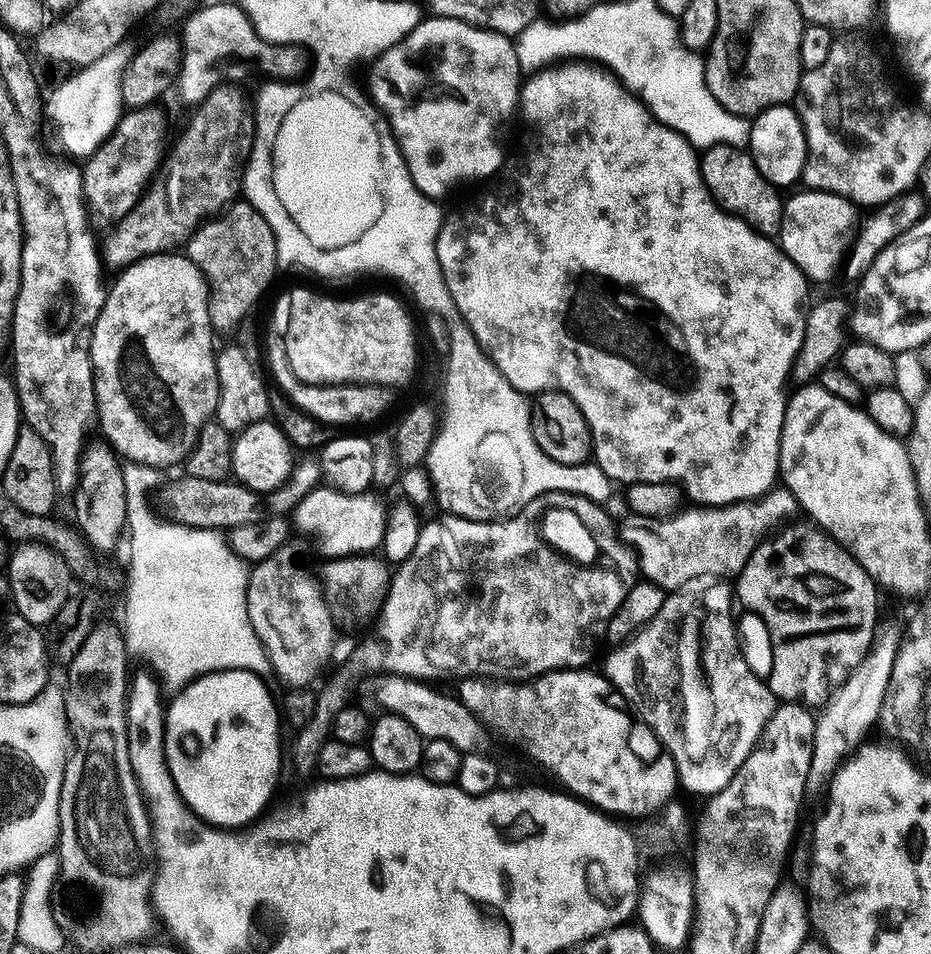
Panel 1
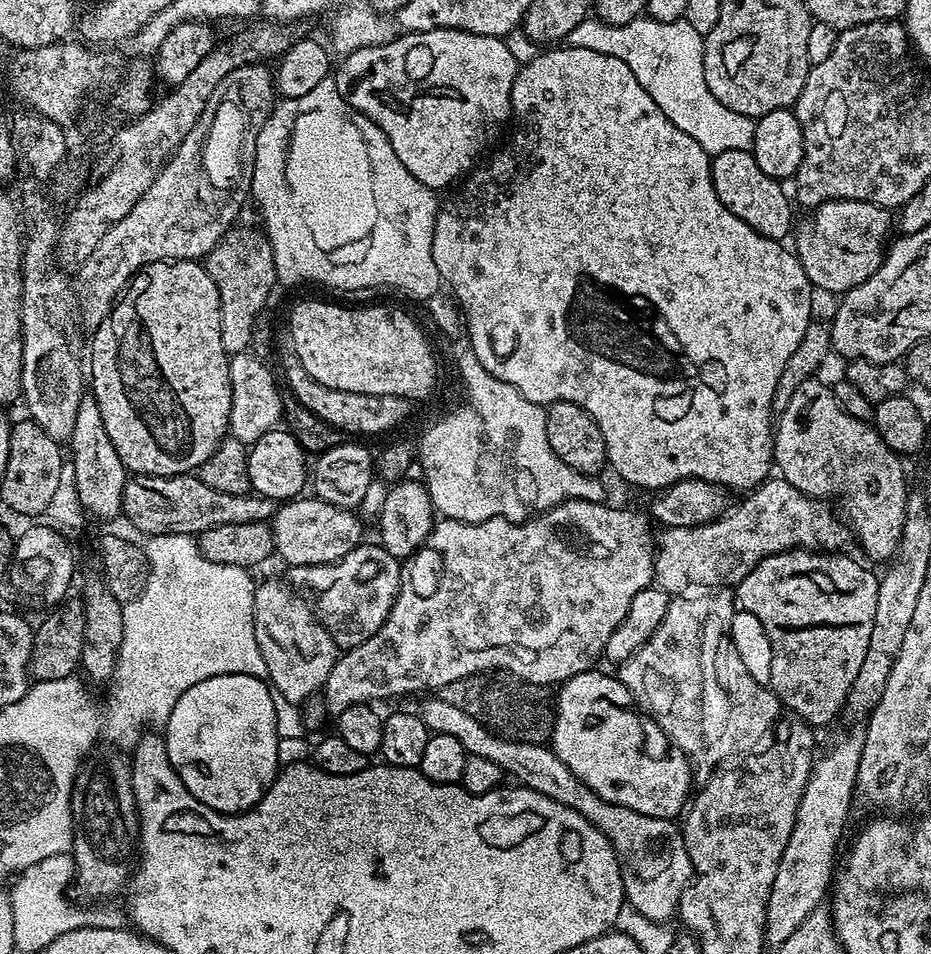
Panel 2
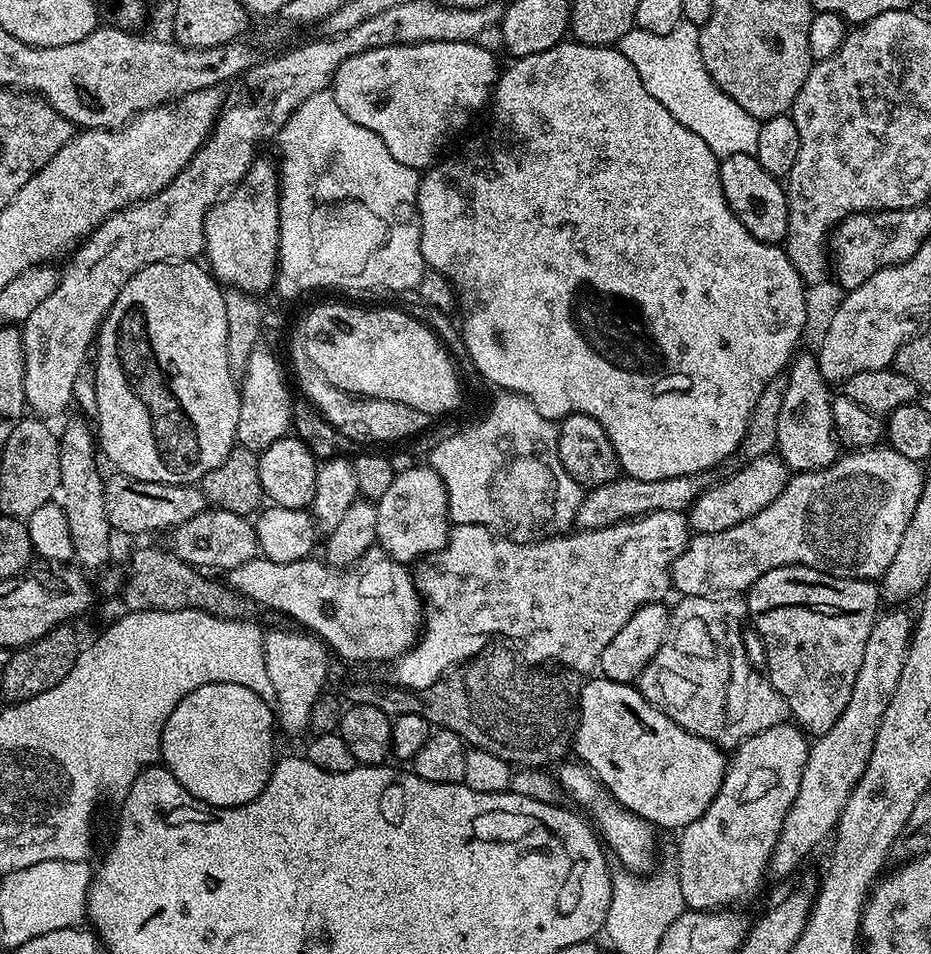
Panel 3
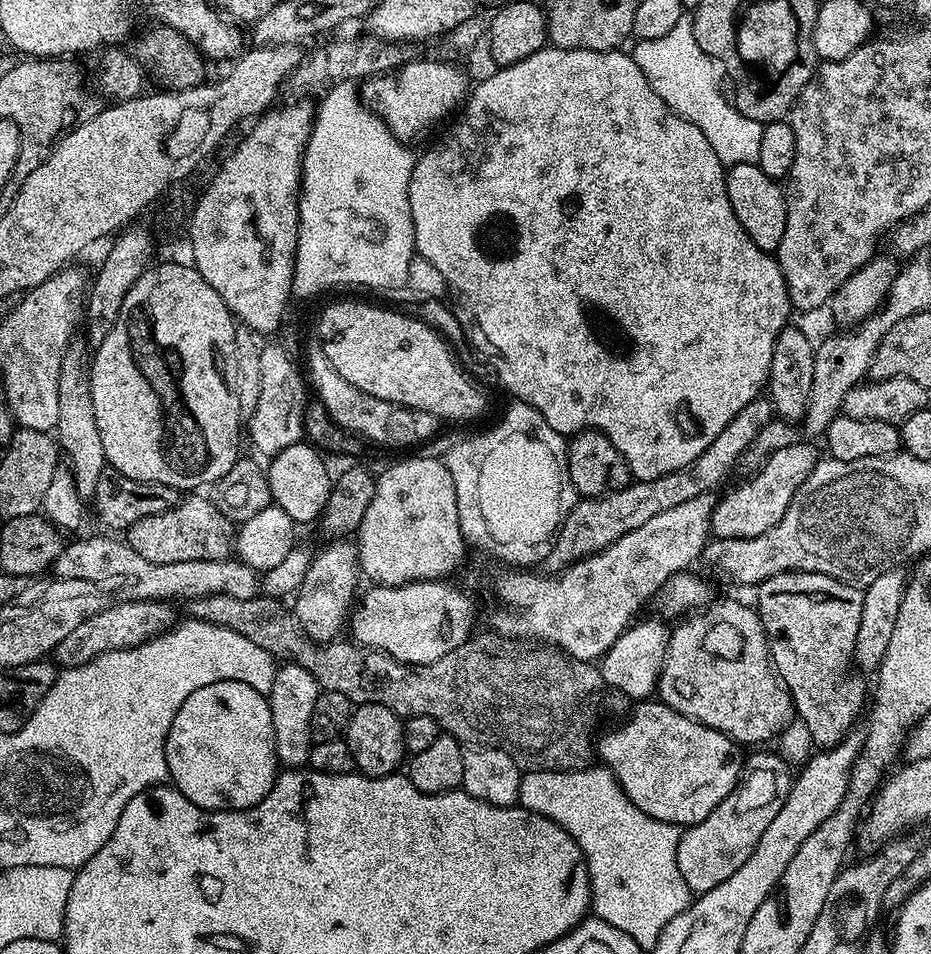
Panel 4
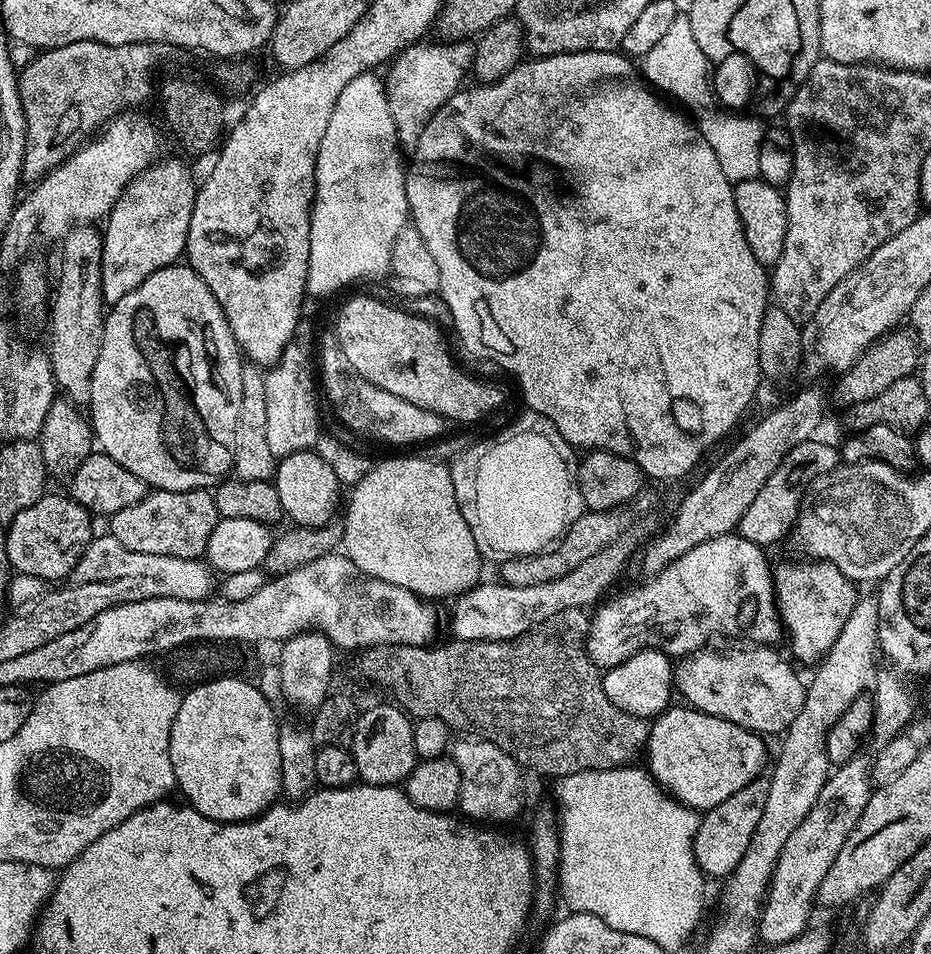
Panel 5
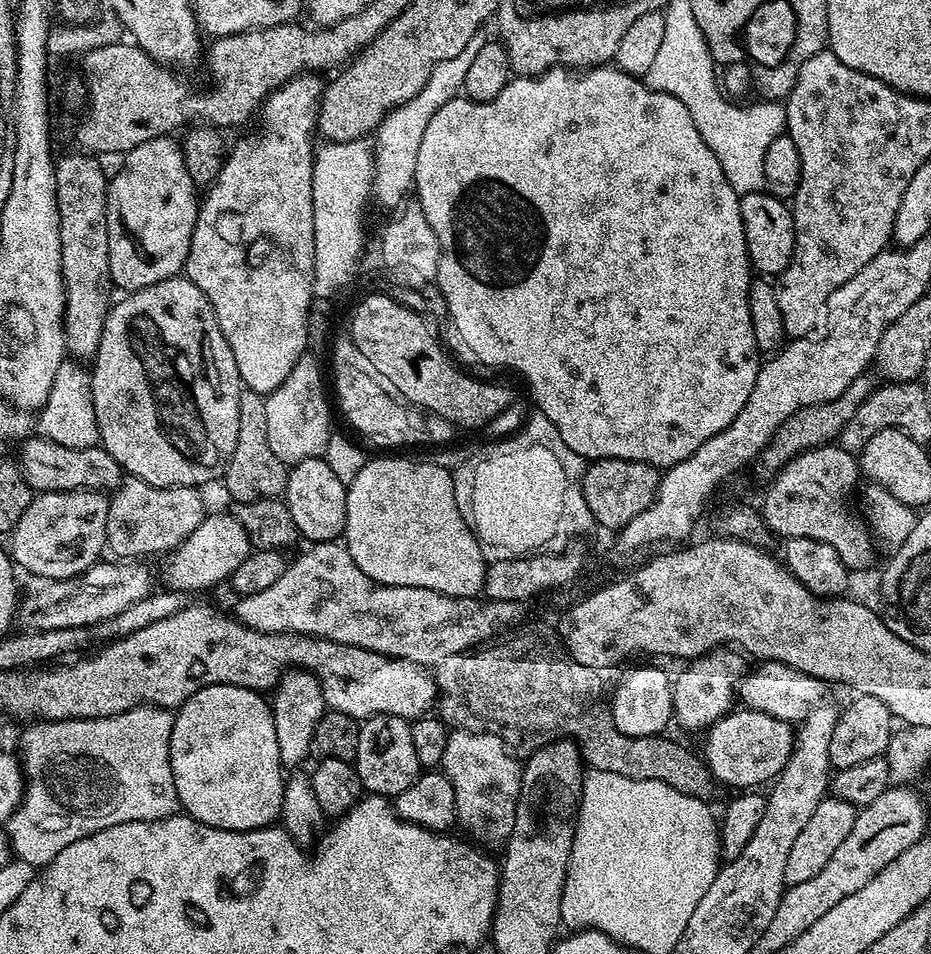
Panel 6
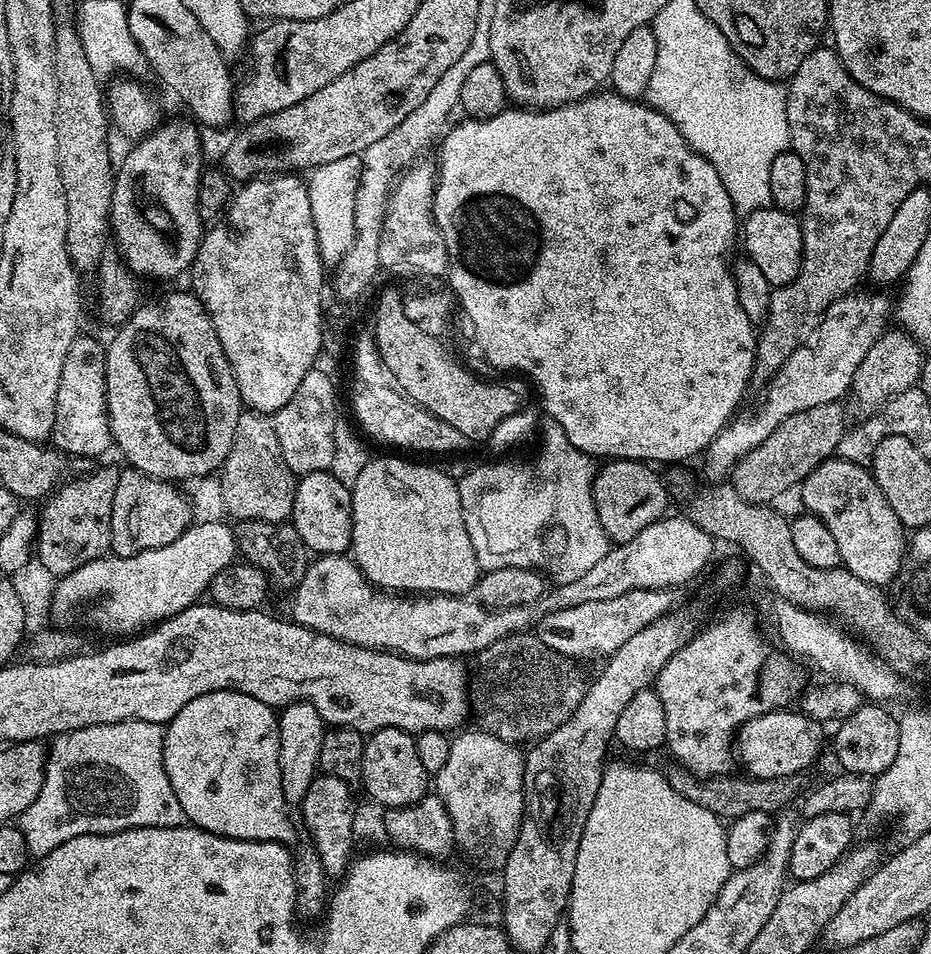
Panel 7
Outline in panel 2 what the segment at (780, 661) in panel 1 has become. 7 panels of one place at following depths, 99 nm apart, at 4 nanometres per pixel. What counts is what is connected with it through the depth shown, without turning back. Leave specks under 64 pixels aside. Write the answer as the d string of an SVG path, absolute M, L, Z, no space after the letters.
M807 548L779 552L758 562L758 566L754 566L754 570L734 588L739 607L741 604L760 623L765 638L772 643L772 657L766 660L771 689L791 715L805 720L816 730L845 711L850 686L854 686L854 678L858 678L858 669L866 658L866 646L870 646L874 606L878 606L880 582L877 573L844 555L848 554Z

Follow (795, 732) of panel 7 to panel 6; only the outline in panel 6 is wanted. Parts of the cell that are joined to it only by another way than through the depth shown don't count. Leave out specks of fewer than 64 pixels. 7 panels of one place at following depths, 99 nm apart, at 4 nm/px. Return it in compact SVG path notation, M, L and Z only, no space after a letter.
M733 710L727 716L716 721L711 728L707 729L704 740L704 752L702 751L702 760L707 765L708 771L714 781L721 784L729 784L736 790L752 790L756 784L767 785L780 775L780 771L788 765L788 759L792 753L794 743L794 728L789 721L779 720L770 714L762 714L751 710Z

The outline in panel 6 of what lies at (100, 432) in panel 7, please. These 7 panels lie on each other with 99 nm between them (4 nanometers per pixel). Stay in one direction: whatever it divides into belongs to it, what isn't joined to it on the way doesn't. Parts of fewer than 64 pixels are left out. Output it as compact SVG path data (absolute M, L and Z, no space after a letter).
M66 358L58 366L58 374L54 374L54 386L50 386L50 394L38 412L38 432L45 440L58 446L94 448L100 444L100 431L92 401L92 378L89 369L80 364L83 363Z

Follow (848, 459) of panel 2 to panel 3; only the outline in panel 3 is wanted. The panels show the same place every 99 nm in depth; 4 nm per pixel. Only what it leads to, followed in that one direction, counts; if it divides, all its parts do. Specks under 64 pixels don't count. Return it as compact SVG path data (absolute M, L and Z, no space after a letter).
M808 352L793 355L786 375L788 385L779 411L775 451L793 473L816 472L828 468L838 459L838 441L832 427L832 396L820 369L819 359Z

